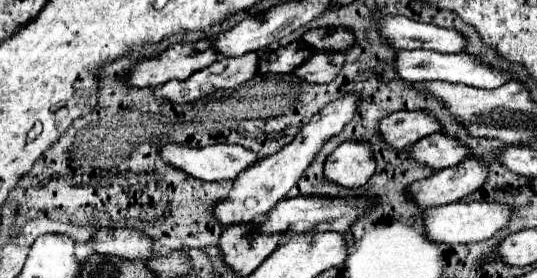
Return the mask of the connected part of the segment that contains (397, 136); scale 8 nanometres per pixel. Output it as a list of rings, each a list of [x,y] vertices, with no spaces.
[[[402,110],[386,116],[380,122],[382,138],[392,148],[406,148],[420,138],[438,132],[442,126],[438,124],[436,116],[426,110]]]

